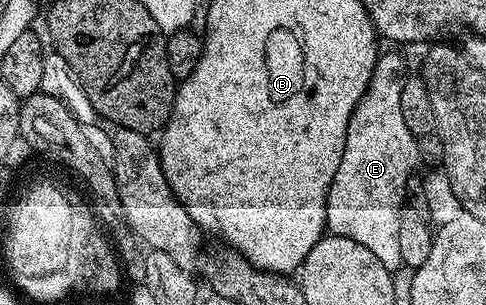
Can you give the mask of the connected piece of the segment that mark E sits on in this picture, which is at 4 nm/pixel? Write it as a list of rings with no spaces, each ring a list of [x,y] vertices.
[[[383,51],[379,55],[376,66],[372,70],[372,78],[366,87],[366,93],[360,98],[348,122],[344,154],[340,158],[336,178],[332,178],[330,183],[326,199],[326,232],[329,235],[342,235],[344,238],[352,238],[353,241],[360,242],[365,249],[372,250],[381,265],[393,274],[398,272],[397,268],[403,267],[400,258],[400,218],[404,211],[402,199],[408,195],[408,188],[402,184],[402,180],[411,183],[414,167],[418,164],[420,144],[418,140],[410,144],[410,139],[414,135],[412,130],[408,130],[408,122],[394,124],[394,120],[390,120],[390,116],[382,116],[382,112],[390,112],[390,108],[400,107],[400,90],[407,75],[406,64],[396,53]]]

